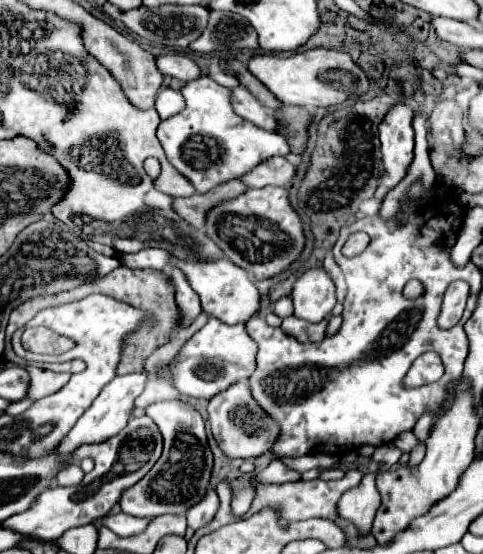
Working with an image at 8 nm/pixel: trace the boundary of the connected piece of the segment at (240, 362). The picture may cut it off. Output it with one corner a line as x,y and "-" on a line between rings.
211,318
181,350
173,364
175,386
181,394
191,398
211,400
215,394
227,390
239,380
247,380
255,370
257,344
247,334
243,324
229,326
217,318

